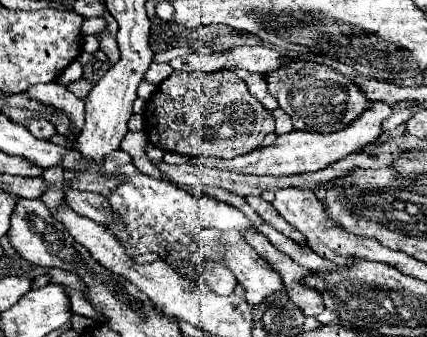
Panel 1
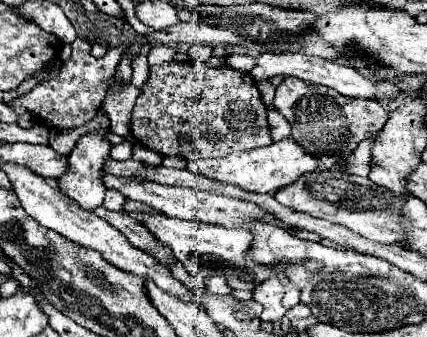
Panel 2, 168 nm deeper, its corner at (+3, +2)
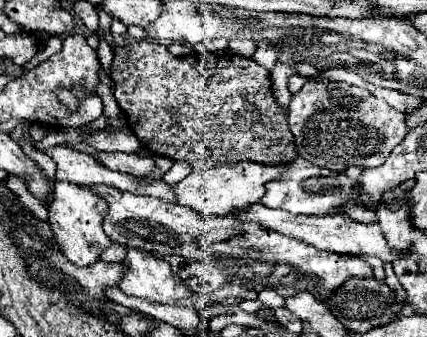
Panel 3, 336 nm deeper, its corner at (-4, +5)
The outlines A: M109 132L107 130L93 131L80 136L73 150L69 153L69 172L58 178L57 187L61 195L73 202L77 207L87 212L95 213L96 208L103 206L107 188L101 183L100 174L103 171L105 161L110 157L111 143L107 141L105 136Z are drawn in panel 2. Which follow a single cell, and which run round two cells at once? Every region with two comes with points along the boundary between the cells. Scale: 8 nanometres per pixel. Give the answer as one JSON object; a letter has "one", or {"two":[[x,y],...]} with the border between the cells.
{"A":"one"}

